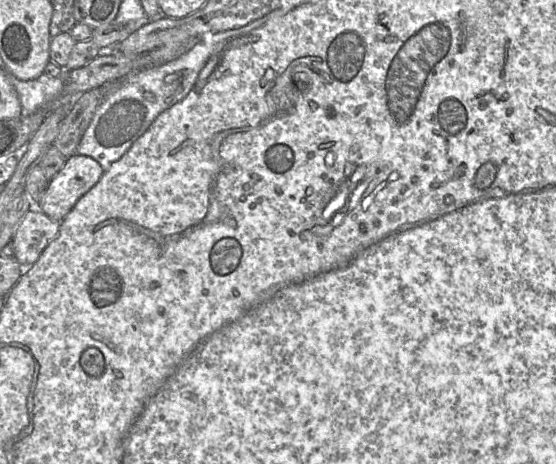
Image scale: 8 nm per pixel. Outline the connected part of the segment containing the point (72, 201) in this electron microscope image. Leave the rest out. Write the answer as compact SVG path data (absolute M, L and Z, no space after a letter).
M75 153L67 158L60 171L49 180L36 208L51 219L61 221L103 173L104 170L94 158Z

